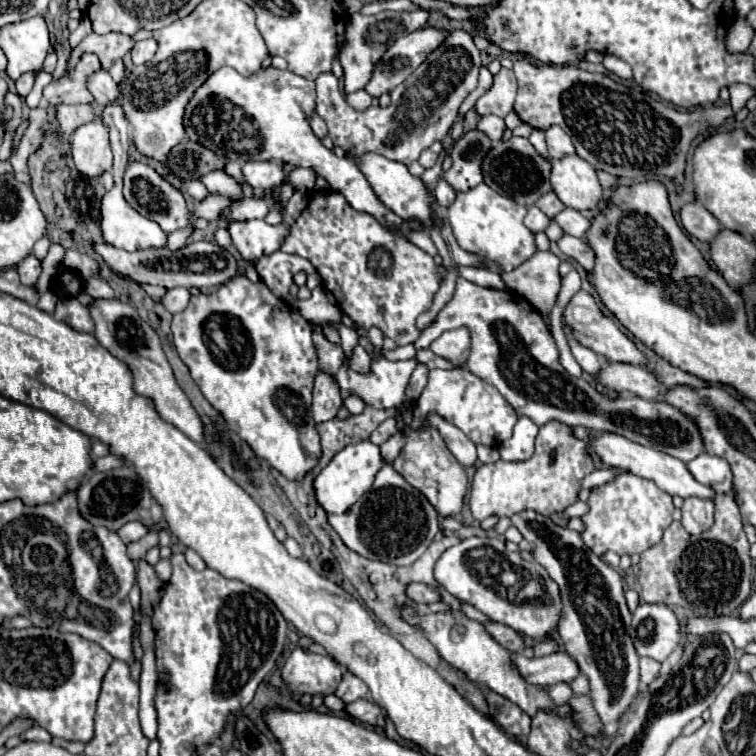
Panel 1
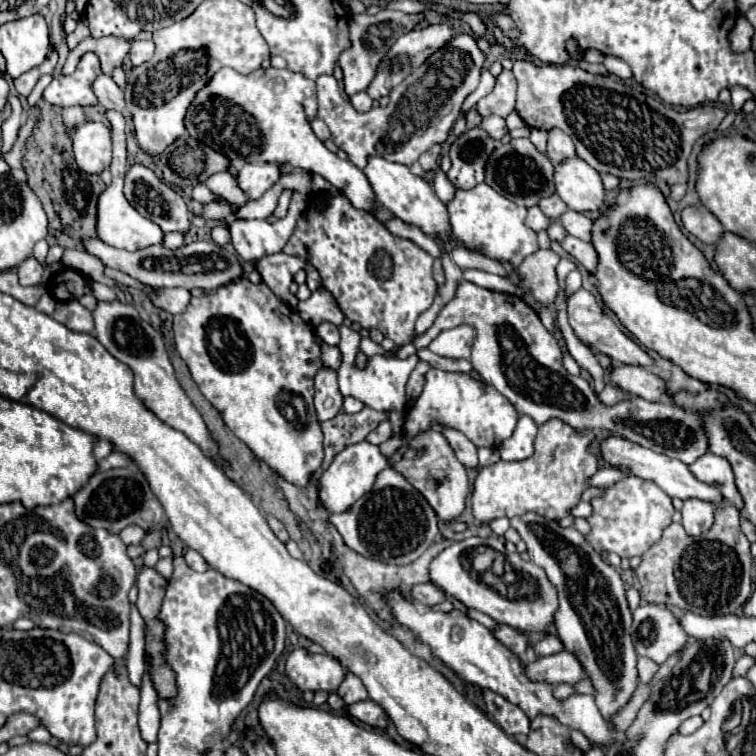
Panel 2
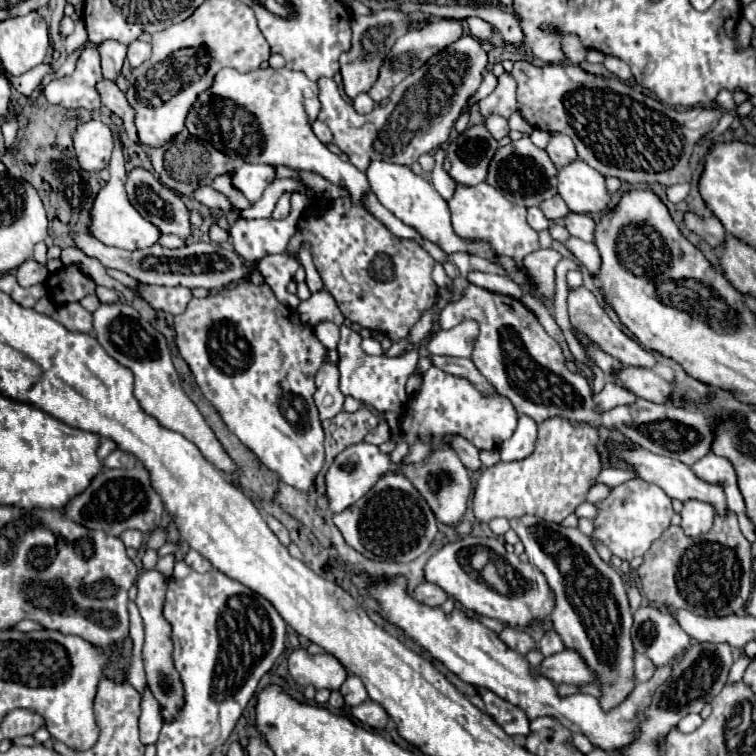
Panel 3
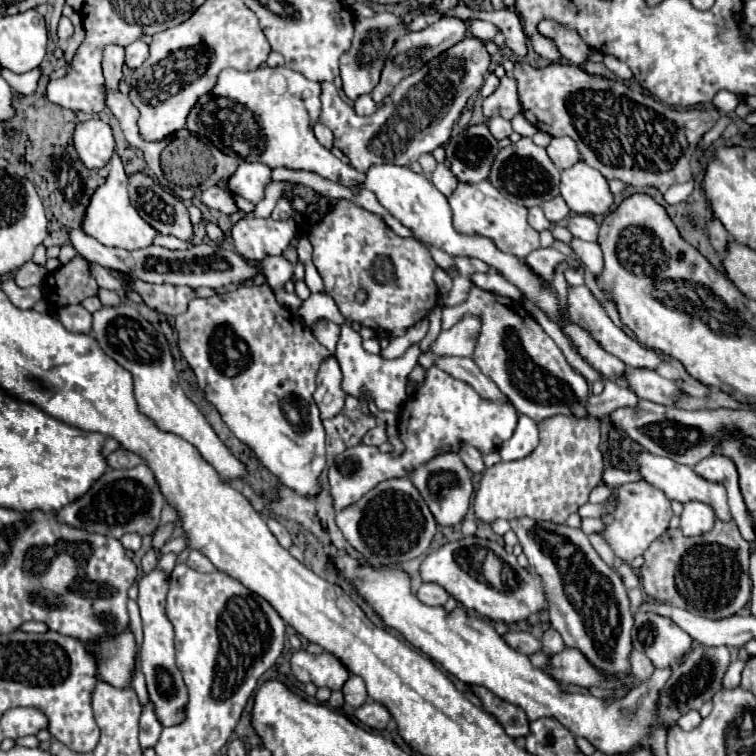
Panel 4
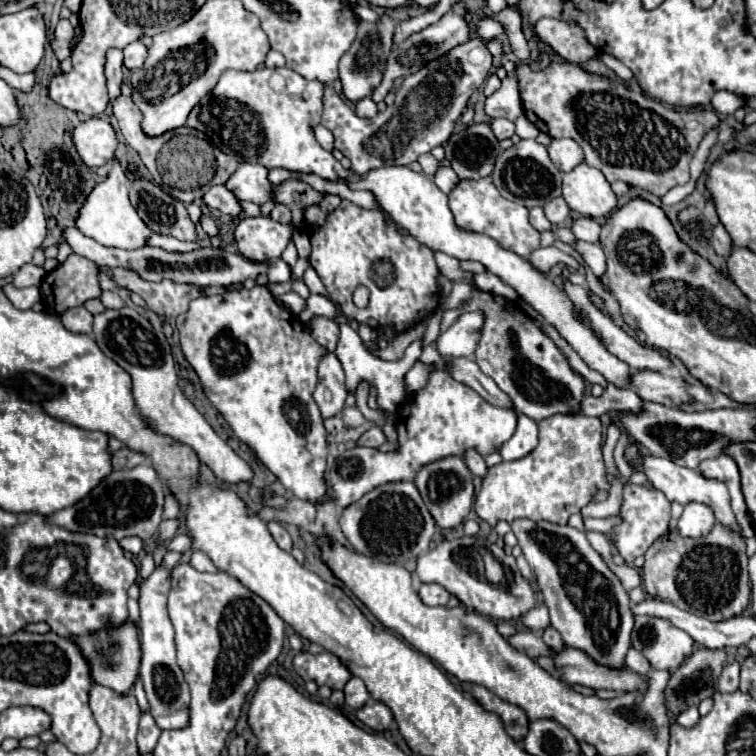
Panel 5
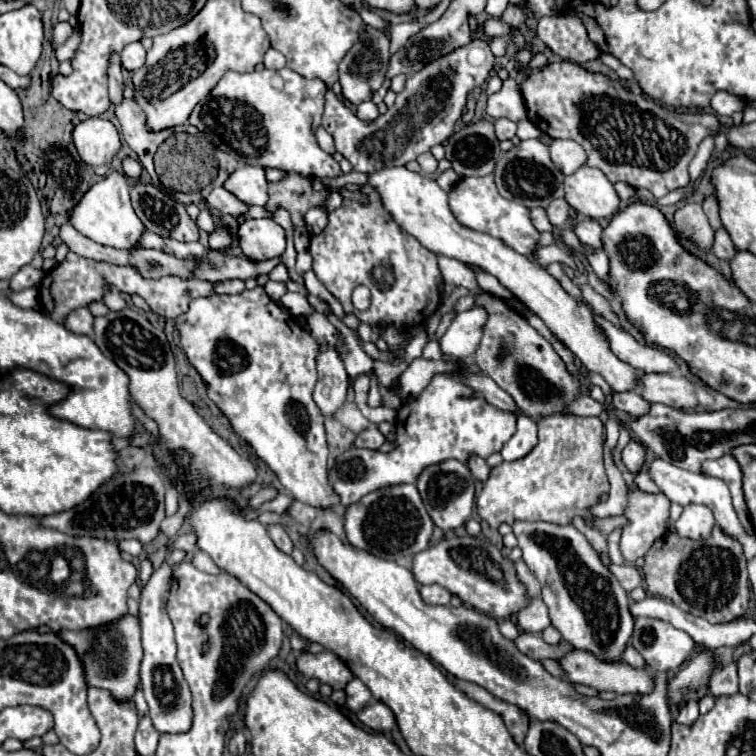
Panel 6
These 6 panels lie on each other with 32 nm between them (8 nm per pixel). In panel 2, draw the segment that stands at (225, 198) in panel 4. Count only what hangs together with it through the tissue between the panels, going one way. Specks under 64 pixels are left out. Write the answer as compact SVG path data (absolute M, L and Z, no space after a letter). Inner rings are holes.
M196 184L196 188L192 188L192 198L198 200L200 204L210 204L210 202L226 202L222 196L214 194L206 184Z

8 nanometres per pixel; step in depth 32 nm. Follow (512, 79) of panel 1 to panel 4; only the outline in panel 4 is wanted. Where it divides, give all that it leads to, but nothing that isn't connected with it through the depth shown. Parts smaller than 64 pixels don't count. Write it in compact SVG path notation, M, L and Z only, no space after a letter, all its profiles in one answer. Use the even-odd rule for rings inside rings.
M510 76L500 78L500 86L496 92L492 92L488 98L484 98L484 116L502 116L506 120L512 120L516 114L522 112L520 100L518 100L518 90L516 90L516 80Z

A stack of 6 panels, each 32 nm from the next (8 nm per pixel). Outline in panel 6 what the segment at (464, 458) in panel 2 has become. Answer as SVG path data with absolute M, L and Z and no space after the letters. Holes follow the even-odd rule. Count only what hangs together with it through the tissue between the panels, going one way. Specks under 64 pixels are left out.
M476 456L470 458L468 460L468 468L470 468L470 472L472 472L474 478L478 478L480 482L486 482L486 478L490 474L490 466L486 464L484 458L476 458Z

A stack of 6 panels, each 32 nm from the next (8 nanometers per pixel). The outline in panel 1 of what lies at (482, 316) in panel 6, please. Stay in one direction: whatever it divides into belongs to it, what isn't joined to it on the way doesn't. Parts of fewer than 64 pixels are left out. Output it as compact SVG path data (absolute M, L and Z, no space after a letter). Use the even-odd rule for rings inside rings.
M462 326L454 332L444 332L430 344L430 350L454 364L462 364L468 360L470 354L470 330Z

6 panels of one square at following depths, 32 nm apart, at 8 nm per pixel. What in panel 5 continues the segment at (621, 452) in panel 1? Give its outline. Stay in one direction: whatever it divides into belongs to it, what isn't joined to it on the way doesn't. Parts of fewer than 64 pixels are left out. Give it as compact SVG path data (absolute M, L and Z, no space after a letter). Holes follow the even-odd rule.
M656 456L642 458L642 468L644 468L648 480L654 484L654 488L656 490L662 490L670 502L678 502L678 504L700 502L700 504L706 504L706 506L710 506L714 510L714 516L716 516L716 520L720 524L724 524L732 532L738 532L740 534L740 526L738 526L736 516L734 516L734 512L730 508L730 494L728 494L726 484L722 484L720 480L710 480L710 478L702 476L696 470L688 470L688 468L676 466L674 462L666 460L666 458L656 458Z

